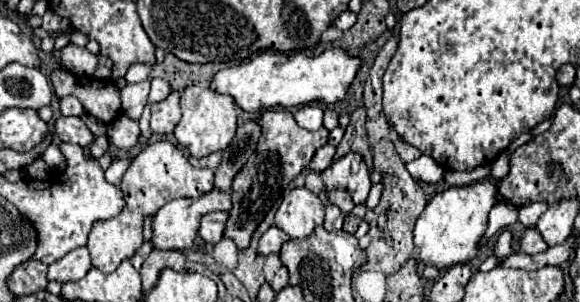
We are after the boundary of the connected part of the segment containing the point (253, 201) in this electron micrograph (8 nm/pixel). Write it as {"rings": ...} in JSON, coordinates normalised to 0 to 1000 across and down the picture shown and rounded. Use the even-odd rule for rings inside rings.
{"rings":[[[455,368],[445,387],[445,407],[452,421],[448,474],[441,480],[441,500],[424,533],[424,546],[407,573],[403,619],[400,619],[400,692],[393,699],[393,732],[386,752],[386,785],[400,791],[410,825],[424,825],[431,811],[434,772],[452,738],[455,712],[466,699],[466,685],[479,666],[486,632],[497,619],[503,593],[517,579],[517,566],[534,540],[545,493],[562,480],[566,434],[555,421],[548,434],[521,427],[500,368]]]}

